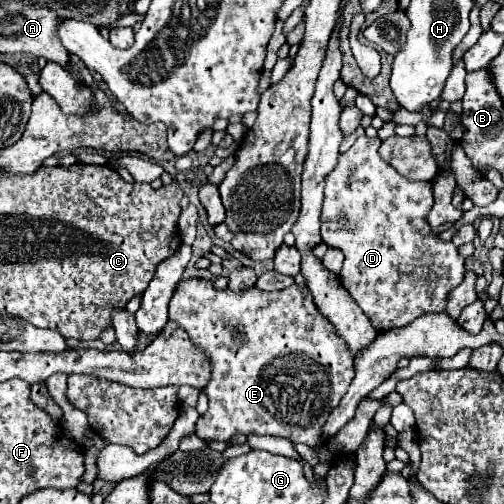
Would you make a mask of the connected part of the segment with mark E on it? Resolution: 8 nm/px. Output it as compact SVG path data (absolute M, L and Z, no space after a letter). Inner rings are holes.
M188 278L180 280L170 300L168 316L182 326L190 340L204 350L212 366L212 378L204 392L210 398L210 408L196 422L196 436L202 440L230 440L236 434L272 434L284 436L292 442L308 444L320 450L320 460L332 460L324 442L320 440L320 428L328 418L328 410L334 410L346 394L354 364L346 342L334 334L334 326L318 314L310 290L306 286L292 284L286 290L262 292L256 286L244 292L232 292L230 288L216 290L212 280Z

